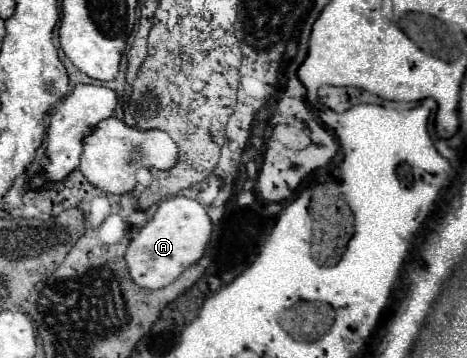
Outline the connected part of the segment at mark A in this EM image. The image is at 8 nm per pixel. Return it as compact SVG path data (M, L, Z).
M174 196L164 200L156 208L148 224L134 234L126 250L124 258L128 264L130 278L134 280L134 284L138 284L144 290L158 290L168 286L184 272L184 268L200 260L206 244L210 242L210 232L212 232L212 222L206 214L206 208L200 206L196 200L184 196Z

